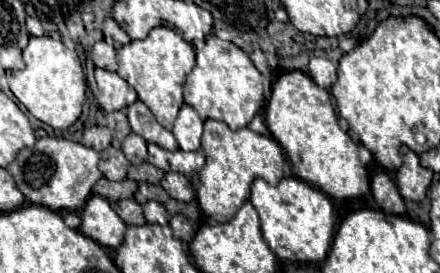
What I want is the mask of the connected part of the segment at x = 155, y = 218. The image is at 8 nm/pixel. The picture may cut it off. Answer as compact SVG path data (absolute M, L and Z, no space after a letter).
M147 202L147 204L143 204L143 214L145 214L145 220L149 222L149 224L167 224L167 210L165 210L165 206L163 204L159 204L159 202Z

